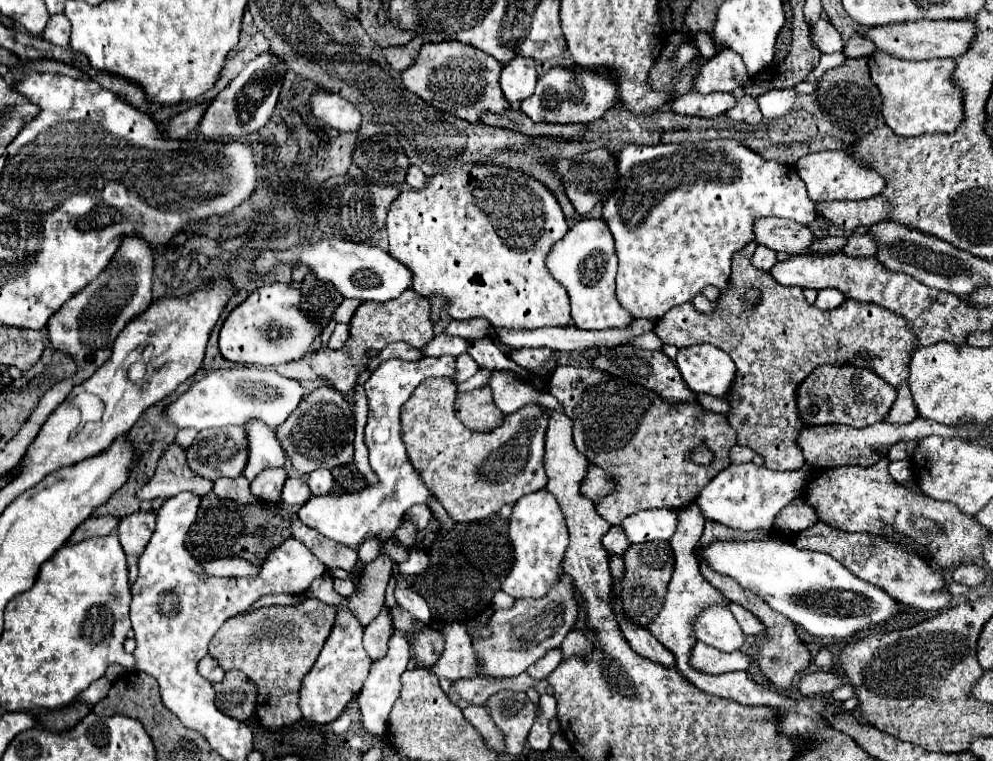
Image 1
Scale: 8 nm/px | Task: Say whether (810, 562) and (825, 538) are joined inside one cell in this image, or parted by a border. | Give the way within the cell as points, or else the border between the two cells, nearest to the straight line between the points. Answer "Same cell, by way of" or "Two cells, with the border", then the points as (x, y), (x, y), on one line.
Two cells, with the border (784, 537), (799, 549), (808, 549), (809, 551), (830, 555), (839, 563), (842, 563), (847, 571), (850, 571), (863, 581)

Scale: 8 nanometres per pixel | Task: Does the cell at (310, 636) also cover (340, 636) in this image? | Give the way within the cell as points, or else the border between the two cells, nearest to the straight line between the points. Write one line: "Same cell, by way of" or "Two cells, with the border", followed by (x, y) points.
Two cells, with the border (299, 690), (303, 677), (309, 673), (315, 661), (317, 661), (321, 649), (323, 649), (333, 630), (339, 607)

